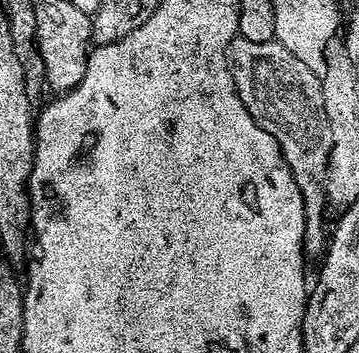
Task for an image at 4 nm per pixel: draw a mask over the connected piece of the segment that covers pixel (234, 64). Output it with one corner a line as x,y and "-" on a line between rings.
237,37
230,41
226,49
228,68
234,77
234,85
246,105
246,109
278,141
282,149
282,157
302,193
302,205
304,206
304,254
305,256
323,256
330,238
329,228
324,228
324,211
328,207
328,198
324,182
328,172
328,158
330,157
330,125
326,121
326,105
322,105
322,89
320,77
316,76
302,62
290,53
282,44
275,41
255,42

